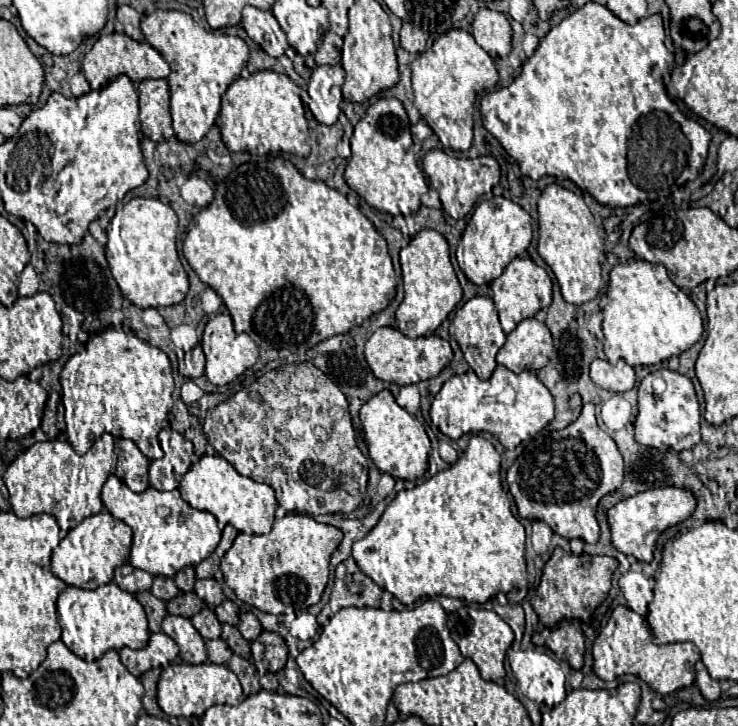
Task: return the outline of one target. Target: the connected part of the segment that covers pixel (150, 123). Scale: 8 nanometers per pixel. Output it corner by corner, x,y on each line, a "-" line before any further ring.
142,80
138,84
140,124
144,136
154,142
174,136
170,118
170,92
166,80

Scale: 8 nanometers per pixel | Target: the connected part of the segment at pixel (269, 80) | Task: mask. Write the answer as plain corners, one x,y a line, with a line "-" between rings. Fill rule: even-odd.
270,70
256,72
250,78
238,78
226,90
220,110
220,132
230,152
310,154
310,132
304,104
300,100
300,88
286,74

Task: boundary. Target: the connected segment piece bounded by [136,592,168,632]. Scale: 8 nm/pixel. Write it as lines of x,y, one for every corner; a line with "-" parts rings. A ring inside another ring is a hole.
138,592
136,598
138,598
138,602
144,606
144,610
148,614
150,630
152,632
160,632
160,624
164,620
164,616
168,614
166,612
166,604
160,598
156,598
152,592

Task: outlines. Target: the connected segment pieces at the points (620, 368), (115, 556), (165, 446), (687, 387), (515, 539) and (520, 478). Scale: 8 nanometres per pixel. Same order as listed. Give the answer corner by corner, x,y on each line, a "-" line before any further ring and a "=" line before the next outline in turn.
596,358
590,366
590,378
596,386
610,390
610,392
626,392
634,386
634,368
628,366
624,360
620,360
616,366
612,366
608,360
=
98,512
84,518
74,530
60,540
58,548
52,552
52,572
70,586
96,590
102,584
108,584
114,576
114,570
128,562
132,544
132,530
110,512
=
163,429
158,434
164,456
150,464
150,486
156,490
178,488
182,476
193,464
194,447
184,435
=
672,370
648,374
638,388
638,416
634,422
636,440
656,450
688,450
700,442
700,404
690,378
=
472,436
468,442
466,452
462,454
462,458
458,462
454,462
448,470
438,472
436,476
432,476
430,480
414,486
412,490
402,490
396,494
396,498
390,502
390,506
386,508
386,512
382,514
380,522
362,538
354,544
352,548
352,556
356,560
356,564
360,566
360,570
370,576
380,588
388,590
392,596
396,596
402,604
406,606
414,606
416,602
424,600
424,598
432,598
432,596
450,596
450,598
460,598
466,602
478,602
484,604
486,600
494,598
496,594
504,592
508,594
510,590
516,590
524,580
526,580
526,560
524,560
524,526
512,516
510,512
510,500
506,496
506,492
502,490
500,484
500,454
496,452
494,444
488,442
484,436
=
584,404
578,420
572,422
570,426
566,426
564,430
558,430
558,432
544,430
544,432
536,434
524,446
522,454
514,460
514,464
508,470
510,494
514,496
520,518
542,520
562,538
568,538
568,540
580,538
586,544
596,544
598,536
600,536
600,528
598,528
598,522
594,516
598,500
604,494
618,490
622,484
622,478
624,478
624,462
616,448
616,442
604,430
598,428
594,410
596,408
592,404

